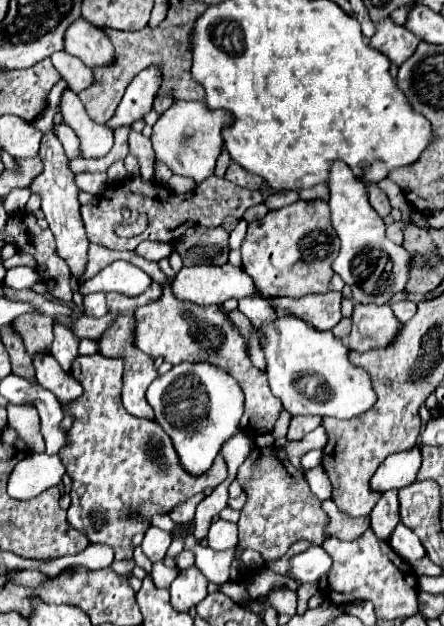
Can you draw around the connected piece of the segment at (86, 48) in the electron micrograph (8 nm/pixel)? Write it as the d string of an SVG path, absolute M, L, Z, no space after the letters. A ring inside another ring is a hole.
M78 18L64 38L64 50L76 58L80 58L86 66L98 68L98 66L112 66L116 60L114 46L110 38L96 30L92 24Z

